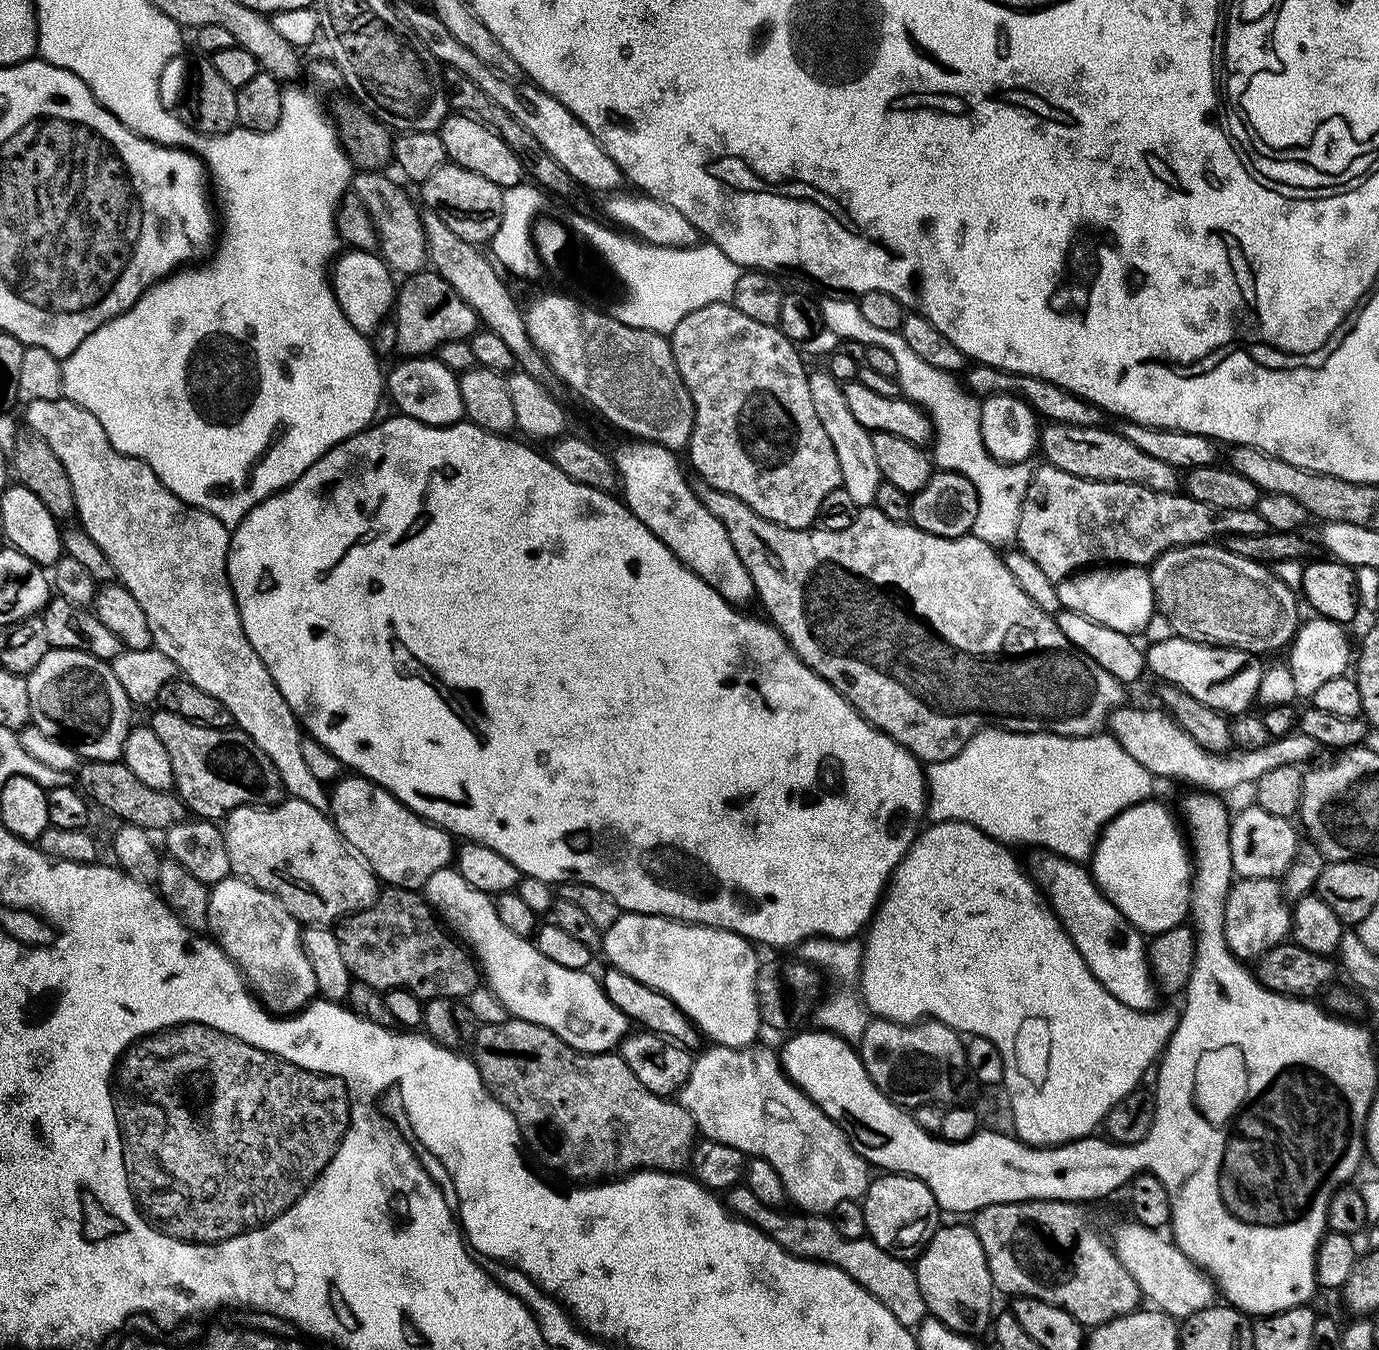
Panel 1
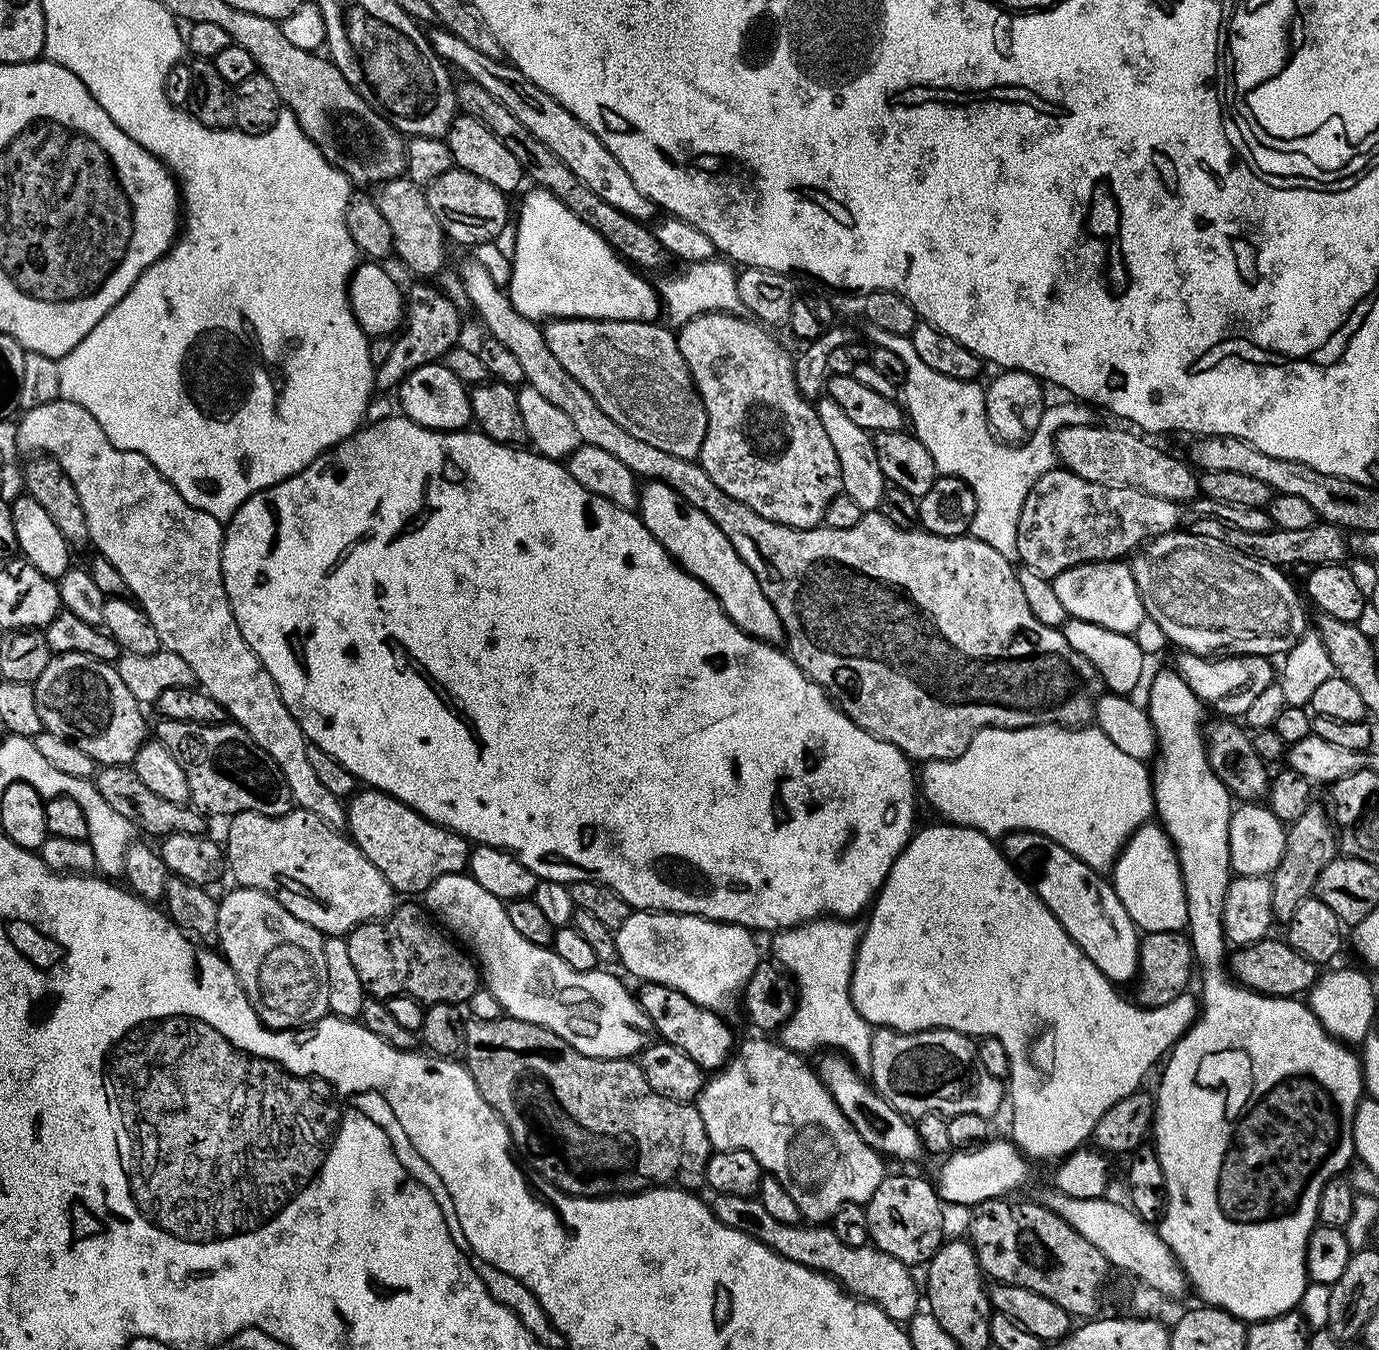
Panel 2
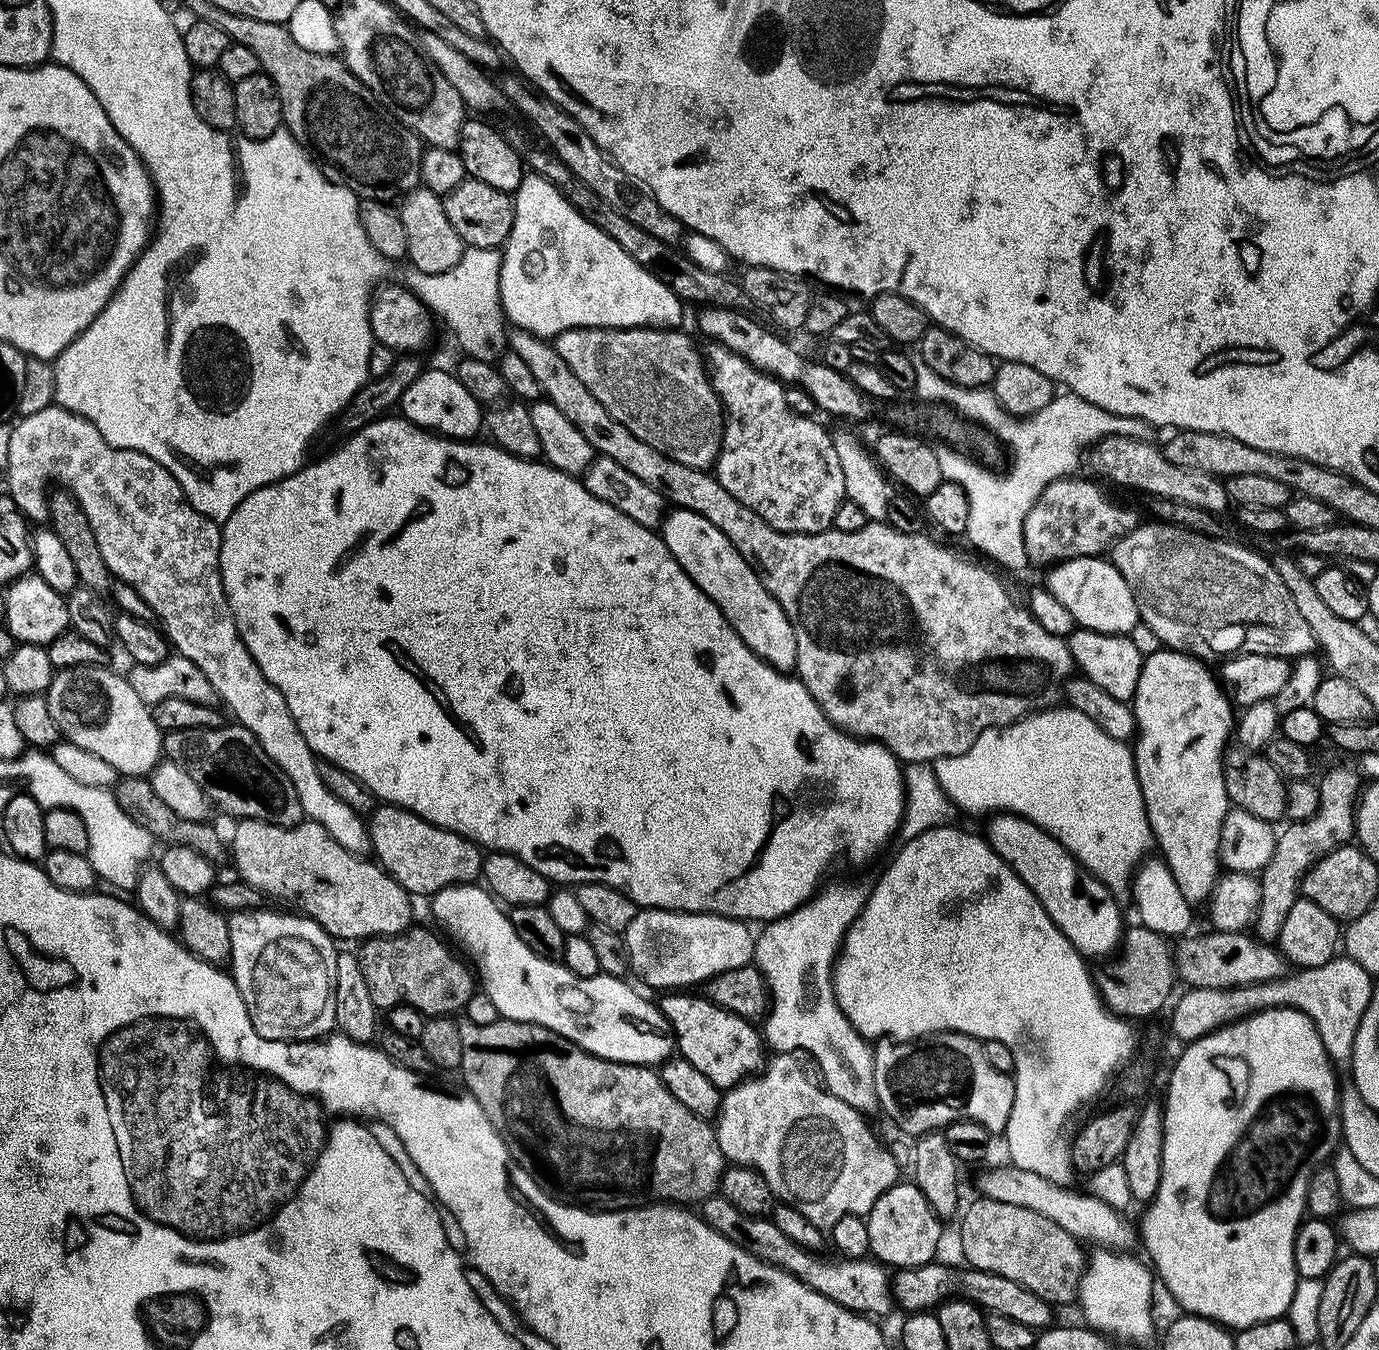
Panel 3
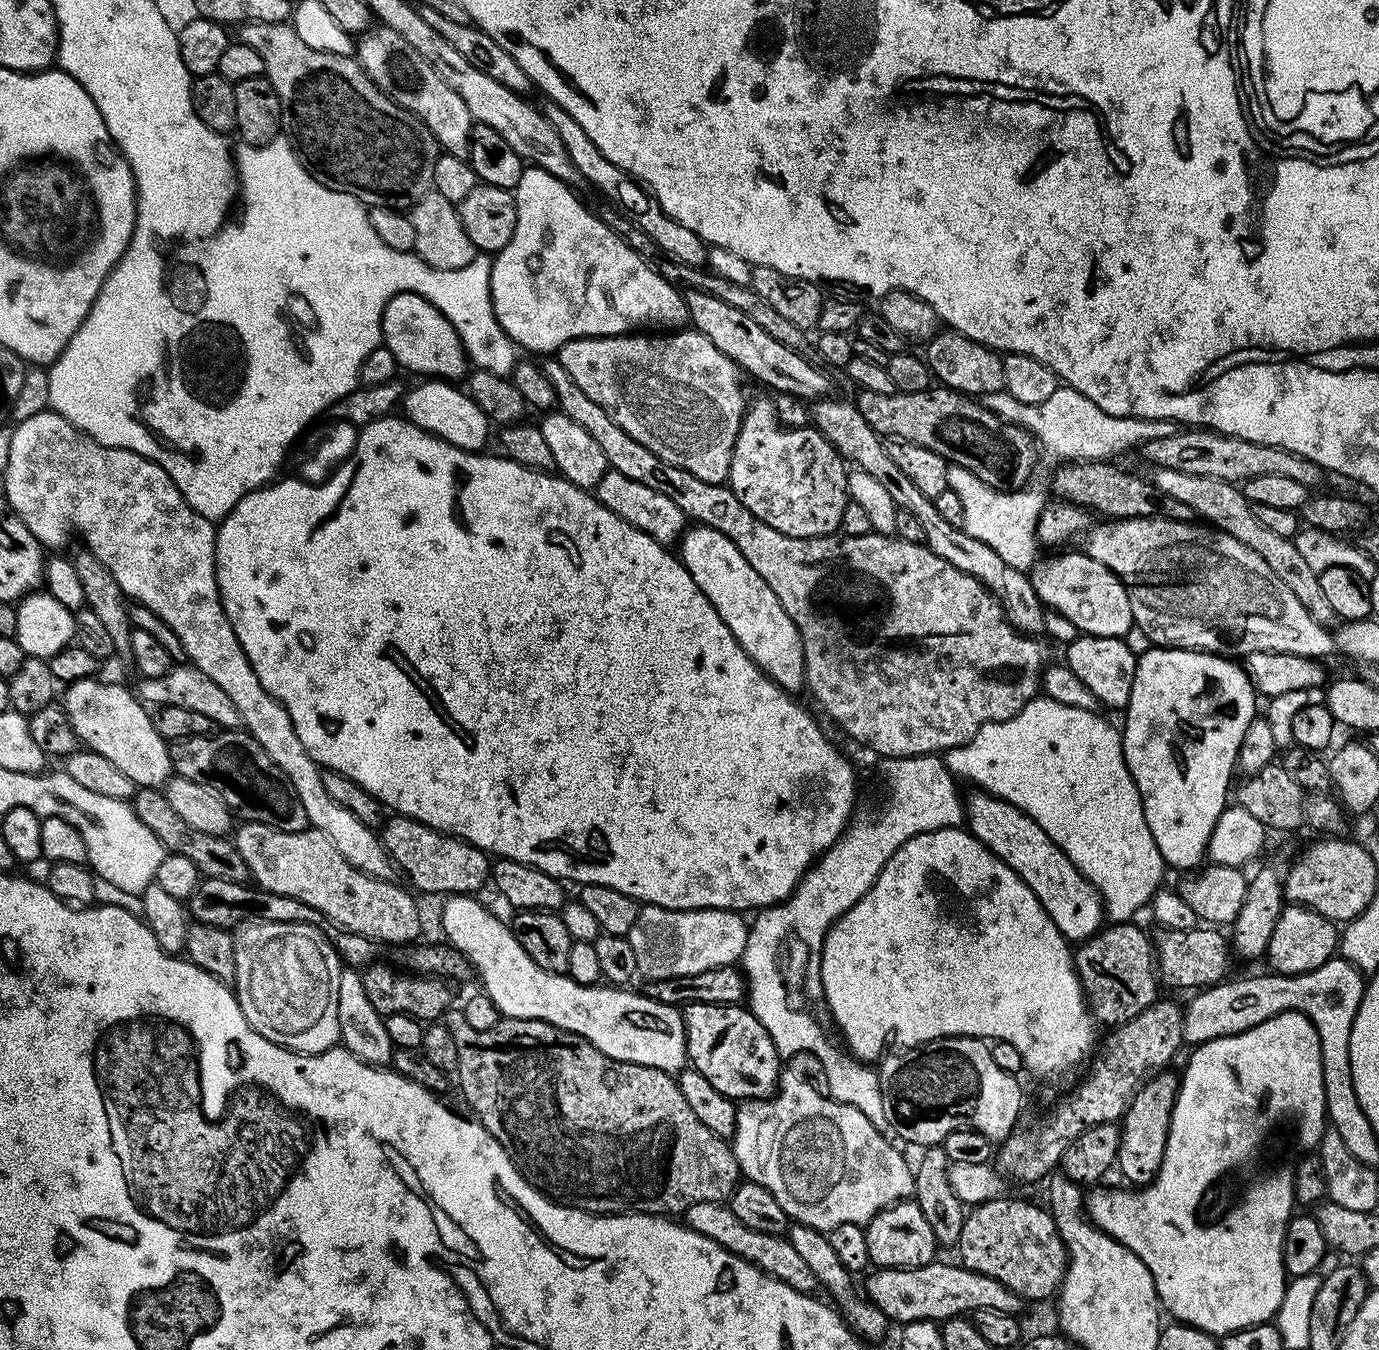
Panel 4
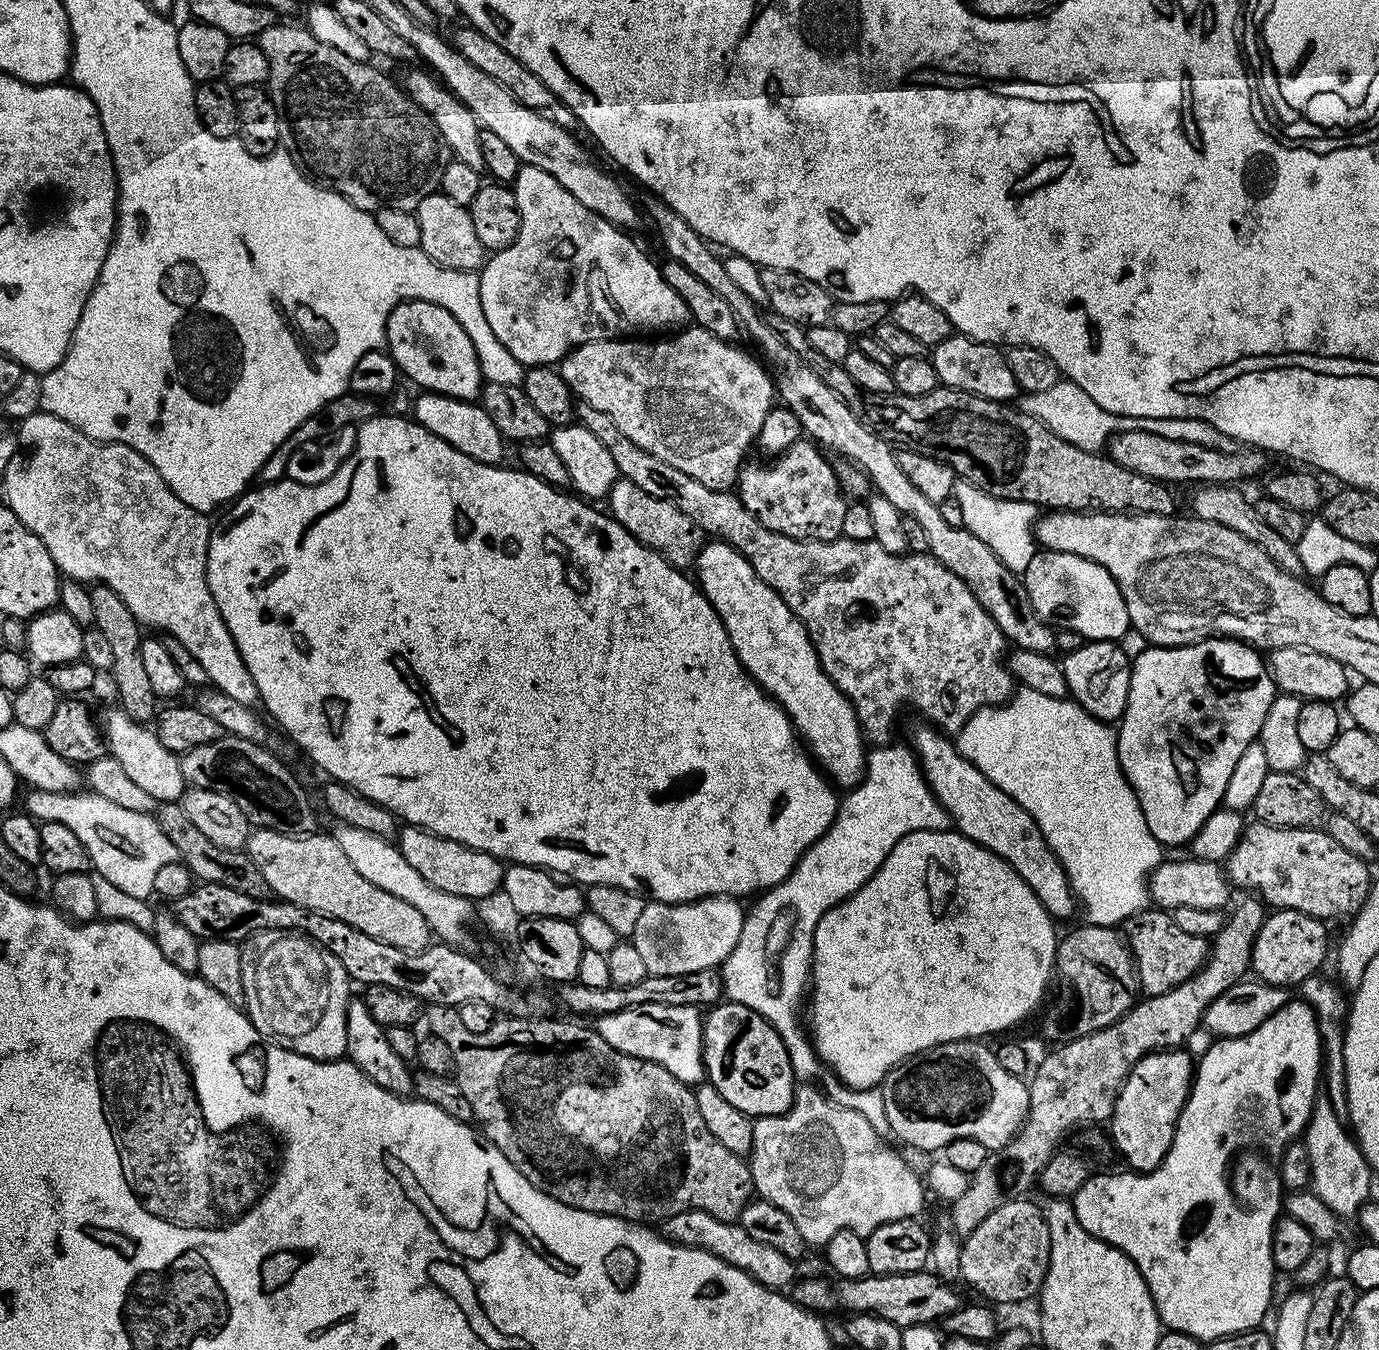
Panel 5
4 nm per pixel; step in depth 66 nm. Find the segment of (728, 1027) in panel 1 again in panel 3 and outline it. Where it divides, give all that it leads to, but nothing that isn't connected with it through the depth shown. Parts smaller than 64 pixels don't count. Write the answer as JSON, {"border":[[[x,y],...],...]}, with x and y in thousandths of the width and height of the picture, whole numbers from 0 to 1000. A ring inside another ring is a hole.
{"border":[[[479,673],[462,675],[460,683],[453,690],[458,719],[462,720],[473,732],[496,733],[498,729],[510,730],[526,719],[546,713],[548,704],[547,690],[539,681],[516,679],[513,676],[484,676]]]}

